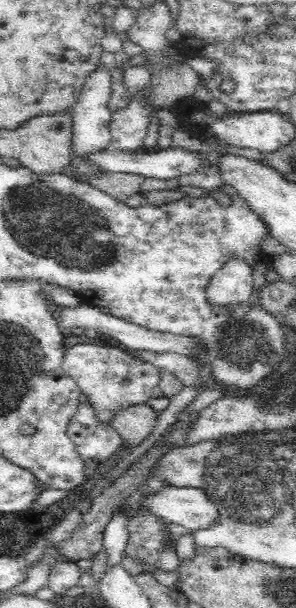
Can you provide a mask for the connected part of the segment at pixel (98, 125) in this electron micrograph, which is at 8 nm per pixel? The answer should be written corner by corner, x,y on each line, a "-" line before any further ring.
99,66
94,73
87,79
87,86
85,92
80,96
79,101
71,108
70,113
73,120
73,137
71,140
72,153
75,155
71,159
71,164
75,168
75,172
79,174
92,174
98,172
98,169
90,167
84,158
88,152
92,150
100,150
100,148
107,148
110,145
110,114
112,111
108,109
108,98
110,98
110,71
105,67

